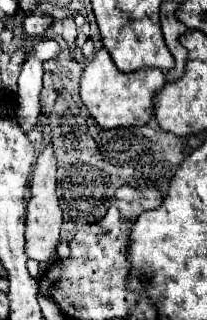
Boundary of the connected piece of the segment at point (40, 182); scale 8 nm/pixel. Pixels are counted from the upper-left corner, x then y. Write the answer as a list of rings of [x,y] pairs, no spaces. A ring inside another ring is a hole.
[[[51,143],[45,145],[45,149],[39,153],[35,171],[31,177],[31,199],[29,199],[29,209],[27,209],[27,245],[25,253],[27,257],[35,261],[47,261],[49,257],[57,255],[57,243],[59,243],[59,229],[61,229],[61,207],[57,201],[55,193],[55,181],[57,181],[57,159],[53,153]]]

